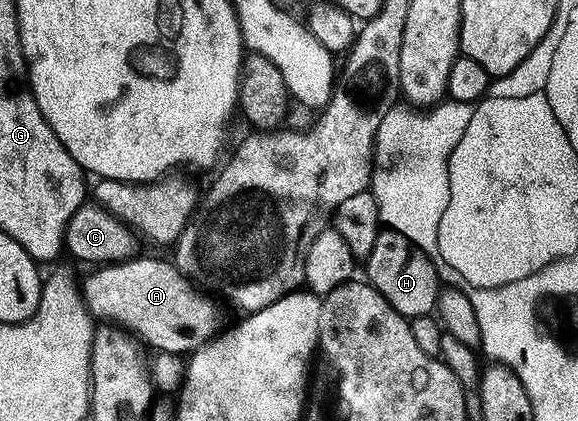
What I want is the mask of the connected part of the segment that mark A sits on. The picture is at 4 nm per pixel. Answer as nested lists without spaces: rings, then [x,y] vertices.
[[[143,254],[134,260],[124,260],[122,264],[104,264],[88,272],[91,273],[88,274],[87,280],[85,276],[81,287],[83,301],[86,302],[92,317],[99,319],[100,316],[103,322],[110,322],[134,334],[144,345],[147,343],[149,347],[155,348],[151,350],[156,353],[190,354],[216,335],[214,302],[209,297],[202,296],[199,293],[202,291],[186,276],[182,276],[170,259],[154,260],[153,257]]]

